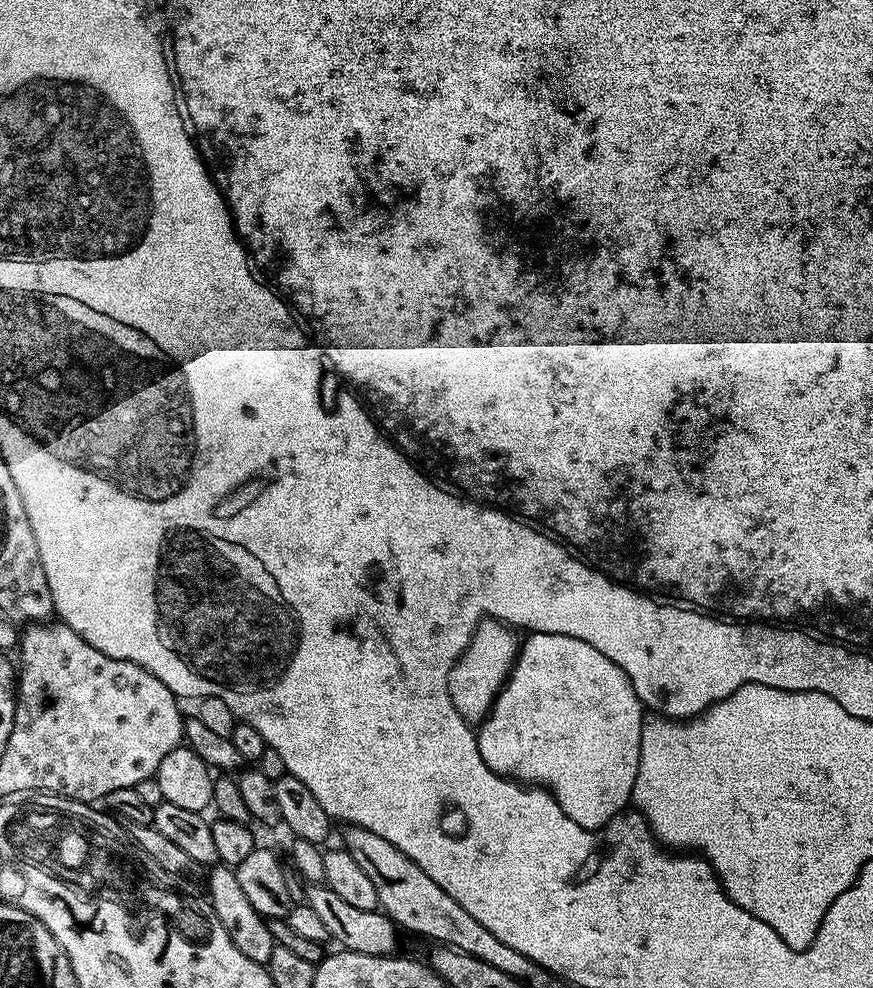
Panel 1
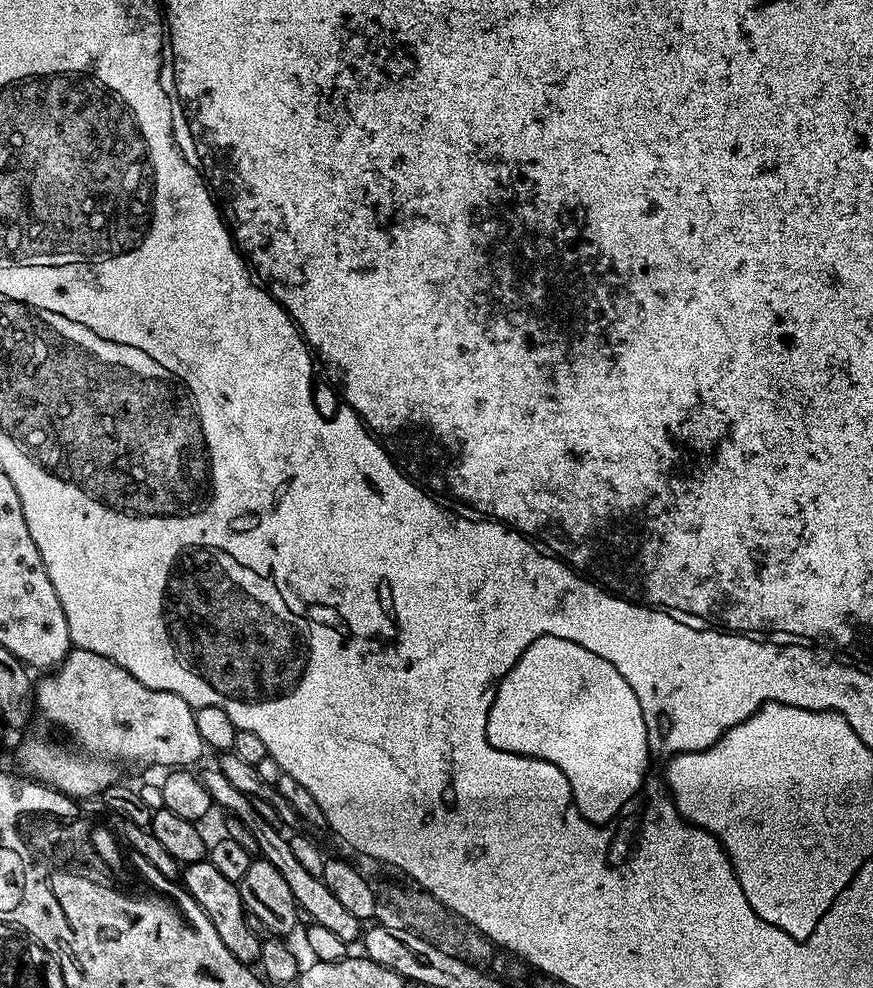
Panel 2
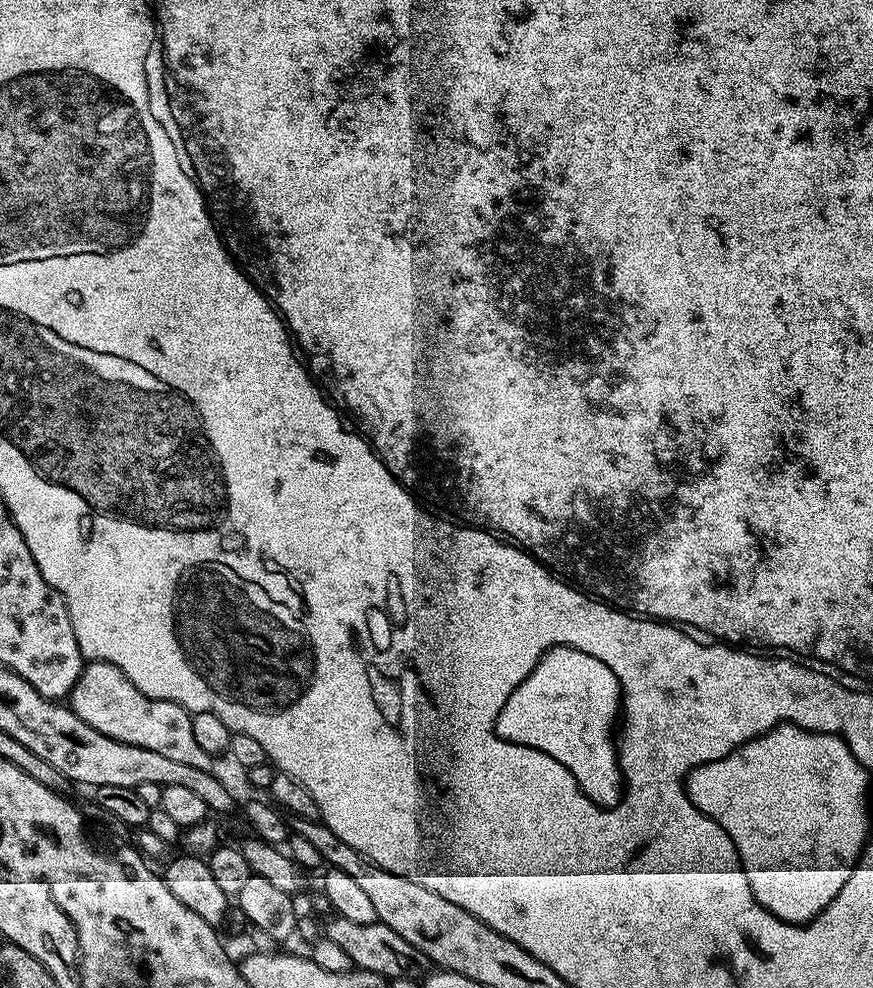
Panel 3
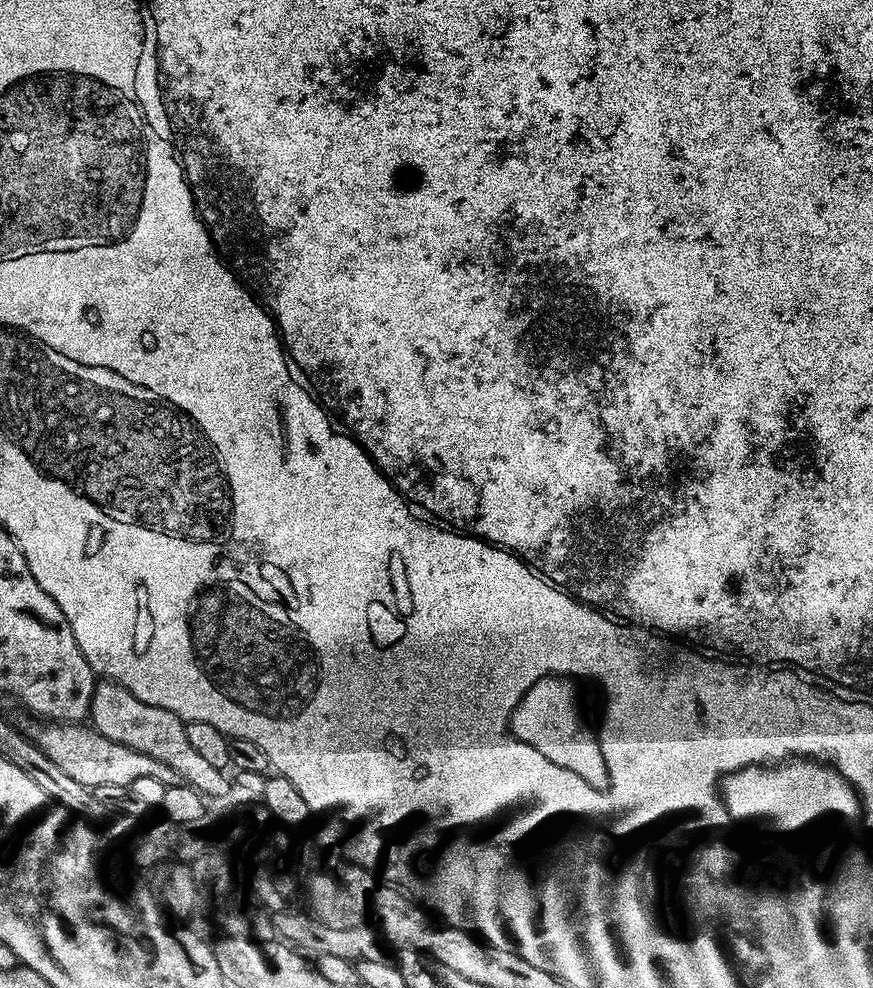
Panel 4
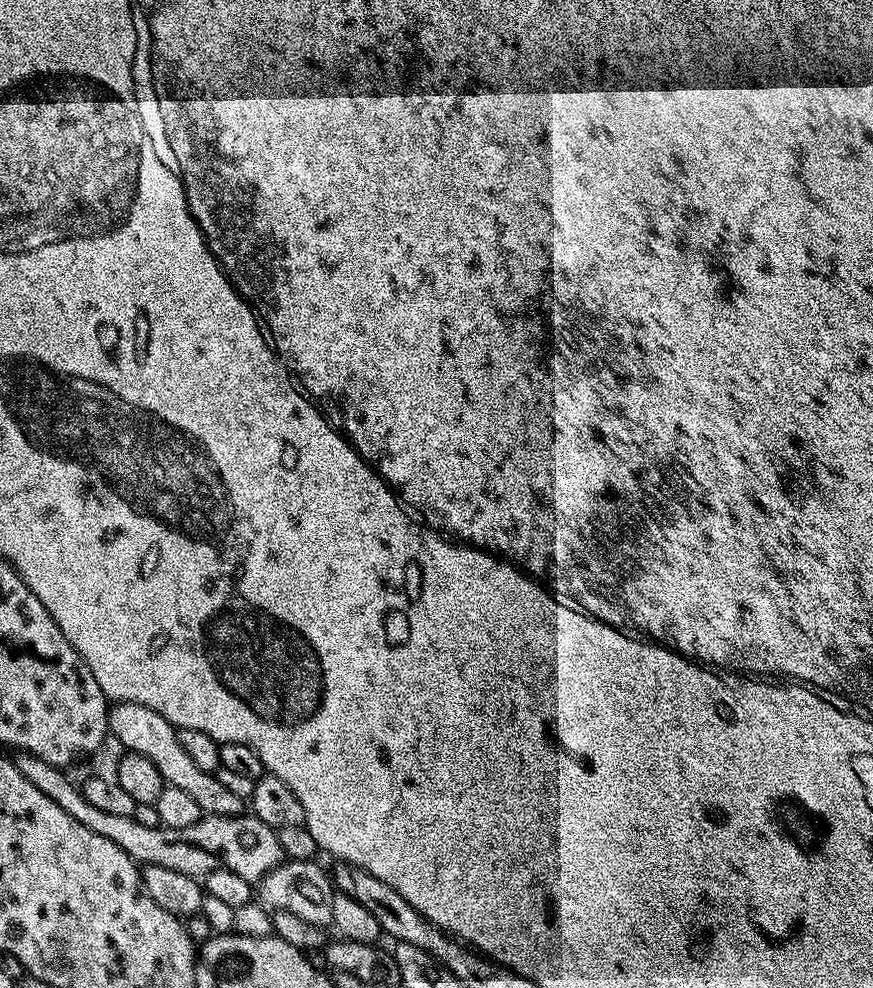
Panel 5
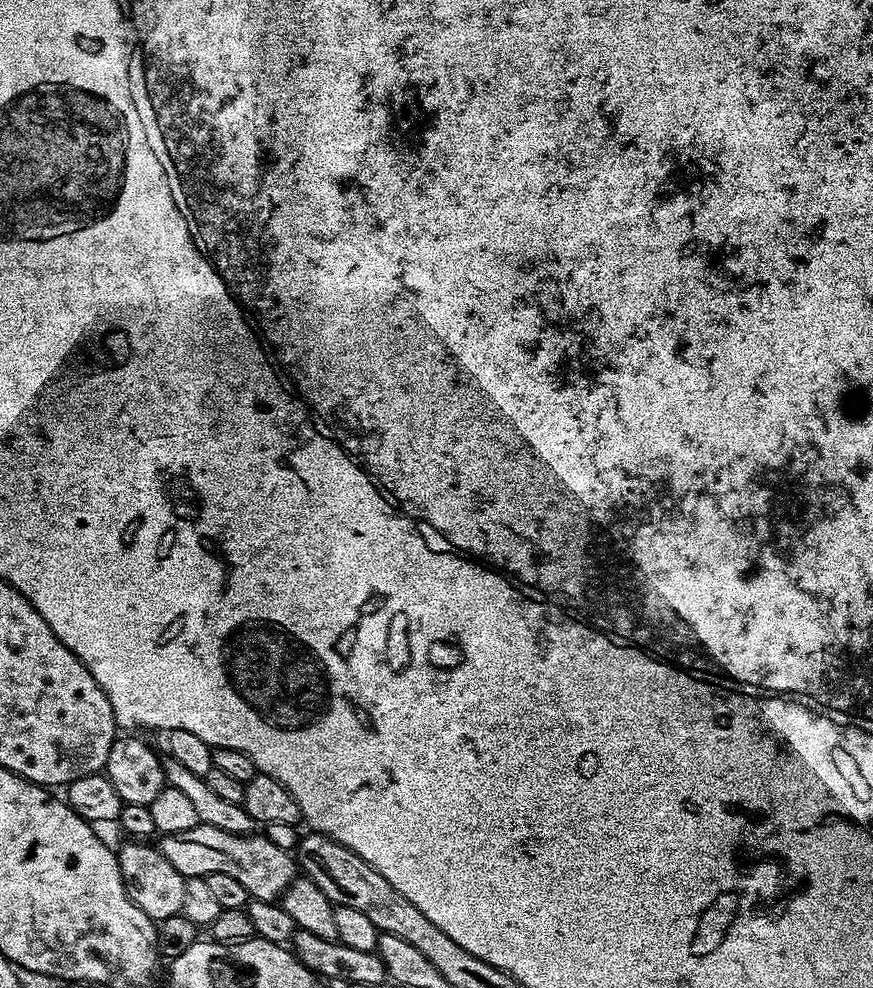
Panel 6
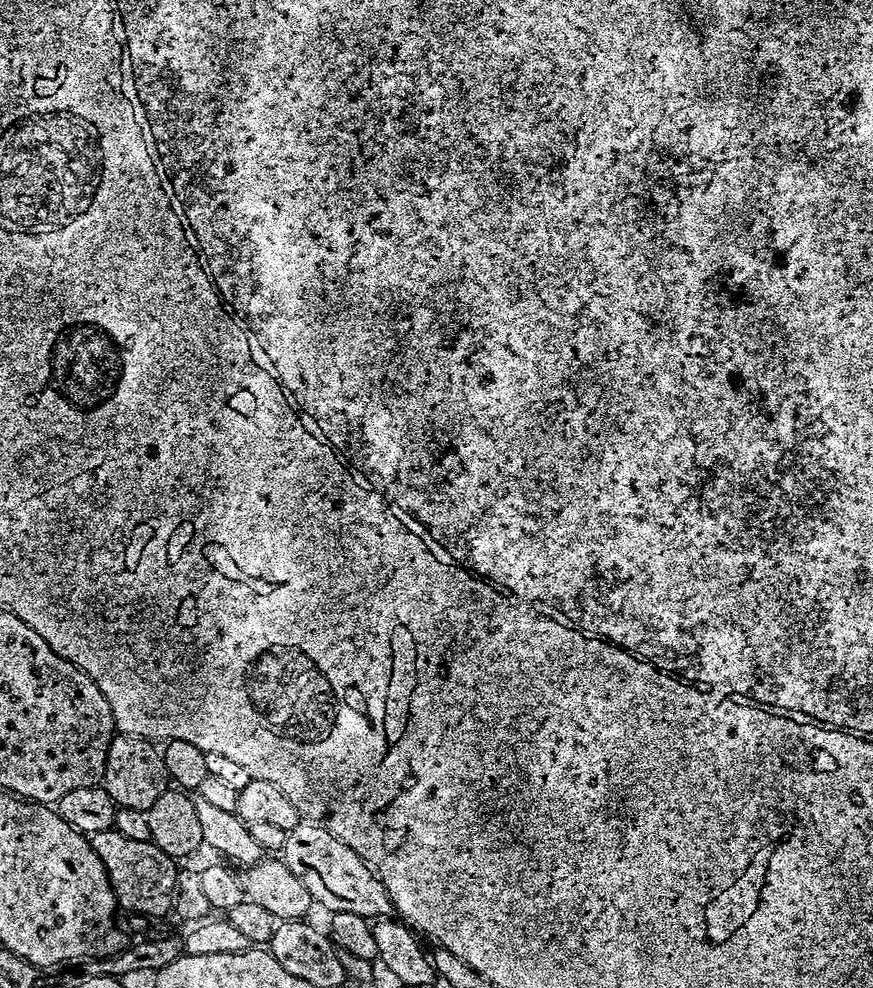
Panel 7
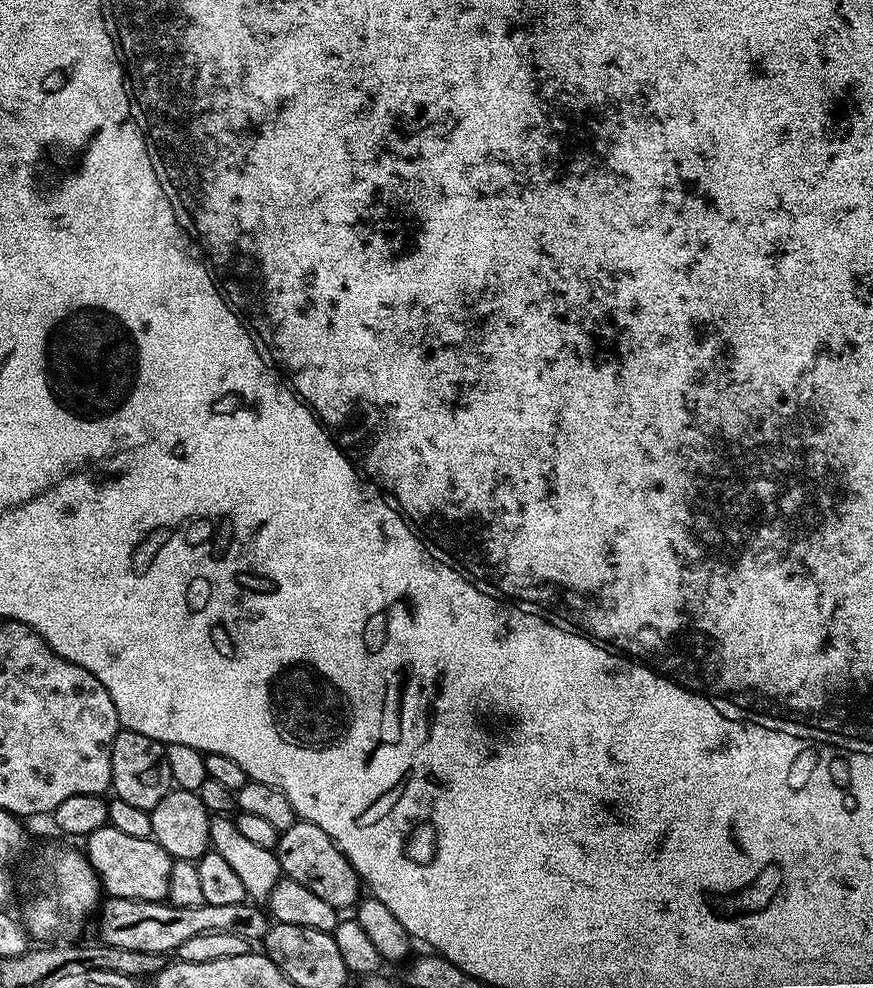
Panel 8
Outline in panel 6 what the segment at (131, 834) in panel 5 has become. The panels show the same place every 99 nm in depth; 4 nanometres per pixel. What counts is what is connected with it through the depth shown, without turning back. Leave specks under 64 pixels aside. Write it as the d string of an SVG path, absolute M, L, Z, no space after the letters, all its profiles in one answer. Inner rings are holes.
M196 824L194 830L182 830L182 834L161 835L158 847L178 874L185 878L210 874L227 874L238 878L238 883L246 886L249 897L254 900L279 901L293 887L298 876L298 865L293 853L273 844L265 834L239 836L230 830L218 830L218 826Z

